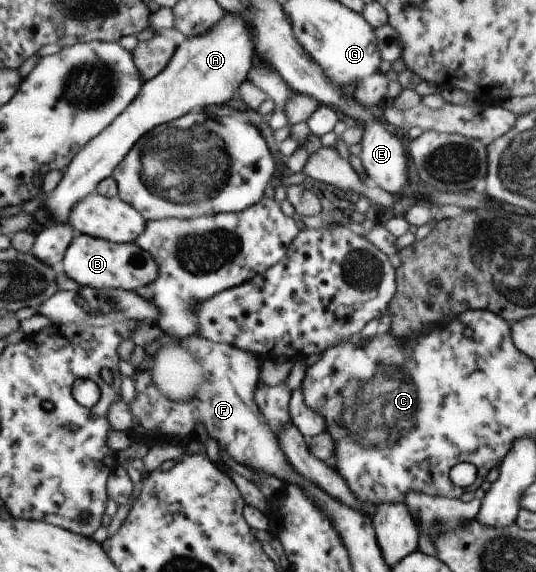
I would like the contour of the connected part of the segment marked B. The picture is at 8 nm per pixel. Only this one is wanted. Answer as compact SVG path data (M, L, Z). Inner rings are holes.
M77 234L72 240L61 267L67 277L73 279L80 286L90 286L96 289L125 289L140 292L154 283L160 275L159 264L140 244L114 243L99 237Z

